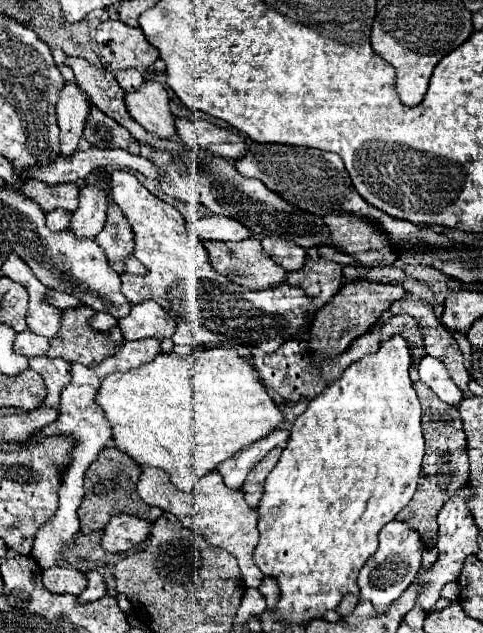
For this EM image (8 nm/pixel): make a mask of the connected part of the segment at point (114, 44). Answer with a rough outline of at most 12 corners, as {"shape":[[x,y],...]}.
{"shape":[[100,22],[96,44],[112,70],[158,60],[142,28]]}

